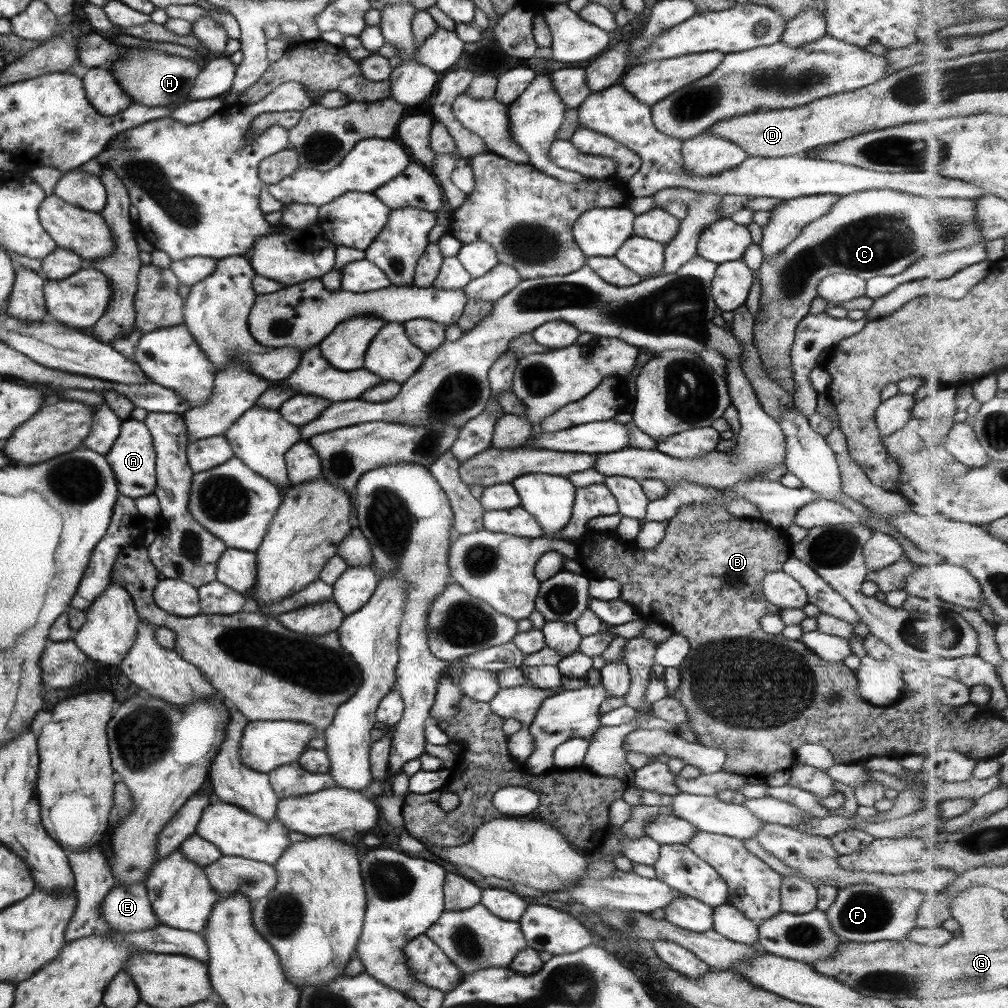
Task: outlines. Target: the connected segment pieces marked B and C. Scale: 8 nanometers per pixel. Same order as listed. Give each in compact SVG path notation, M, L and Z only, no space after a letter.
M690 503L678 507L674 517L669 520L664 539L654 549L640 549L634 542L619 540L612 531L588 532L584 538L581 538L581 543L578 547L578 558L576 560L583 566L588 575L618 581L621 586L620 598L636 608L643 620L647 623L664 624L672 629L674 633L681 634L689 640L690 652L679 666L681 683L675 693L676 695L674 694L674 698L681 703L681 706L684 706L688 716L687 720L689 720L688 724L691 726L690 729L696 734L696 739L699 743L707 748L720 748L726 752L726 763L724 763L723 770L727 773L745 775L754 771L754 773L767 778L773 772L792 769L797 763L795 751L802 744L808 743L820 744L828 748L828 751L836 758L836 763L838 764L864 763L873 757L882 756L900 760L900 756L908 754L908 748L898 742L898 726L894 726L894 722L890 722L890 730L886 730L890 731L890 734L882 734L882 726L886 726L888 718L894 718L894 714L898 714L898 706L876 708L876 706L867 704L858 693L855 672L848 669L844 662L829 663L812 652L802 641L787 639L782 634L771 635L764 632L760 627L760 618L762 616L766 616L766 614L779 615L781 611L780 607L770 603L764 596L762 582L768 572L782 569L784 562L791 557L792 542L785 531L771 527L768 523L748 523L742 518L736 518L726 510L725 505L718 503L714 503L714 505Z
M865 190L840 197L827 214L803 227L802 233L778 257L764 258L757 274L762 283L759 312L754 318L753 342L761 354L763 367L771 380L790 394L795 392L794 372L790 360L799 322L809 314L817 287L828 274L852 274L866 281L874 276L901 274L924 256L940 256L987 242L977 224L974 199L922 198L895 190Z

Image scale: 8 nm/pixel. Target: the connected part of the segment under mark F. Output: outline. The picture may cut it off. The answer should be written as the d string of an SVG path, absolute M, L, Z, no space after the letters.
M850 884L838 890L832 906L826 911L830 928L843 941L876 942L906 941L908 932L916 927L916 917L930 892L912 888L876 888L872 884Z

